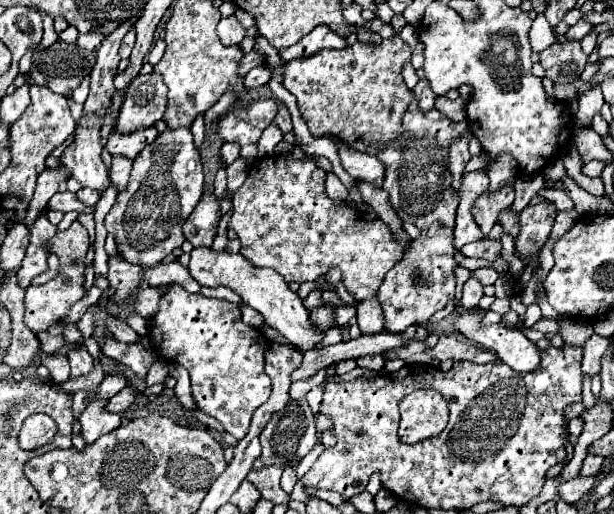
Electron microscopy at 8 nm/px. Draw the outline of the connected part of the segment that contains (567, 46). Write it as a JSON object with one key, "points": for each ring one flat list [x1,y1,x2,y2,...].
{"points":[[555,42,539,52,539,62,545,68,545,76,555,84,569,84,583,74,587,56,579,42]]}

